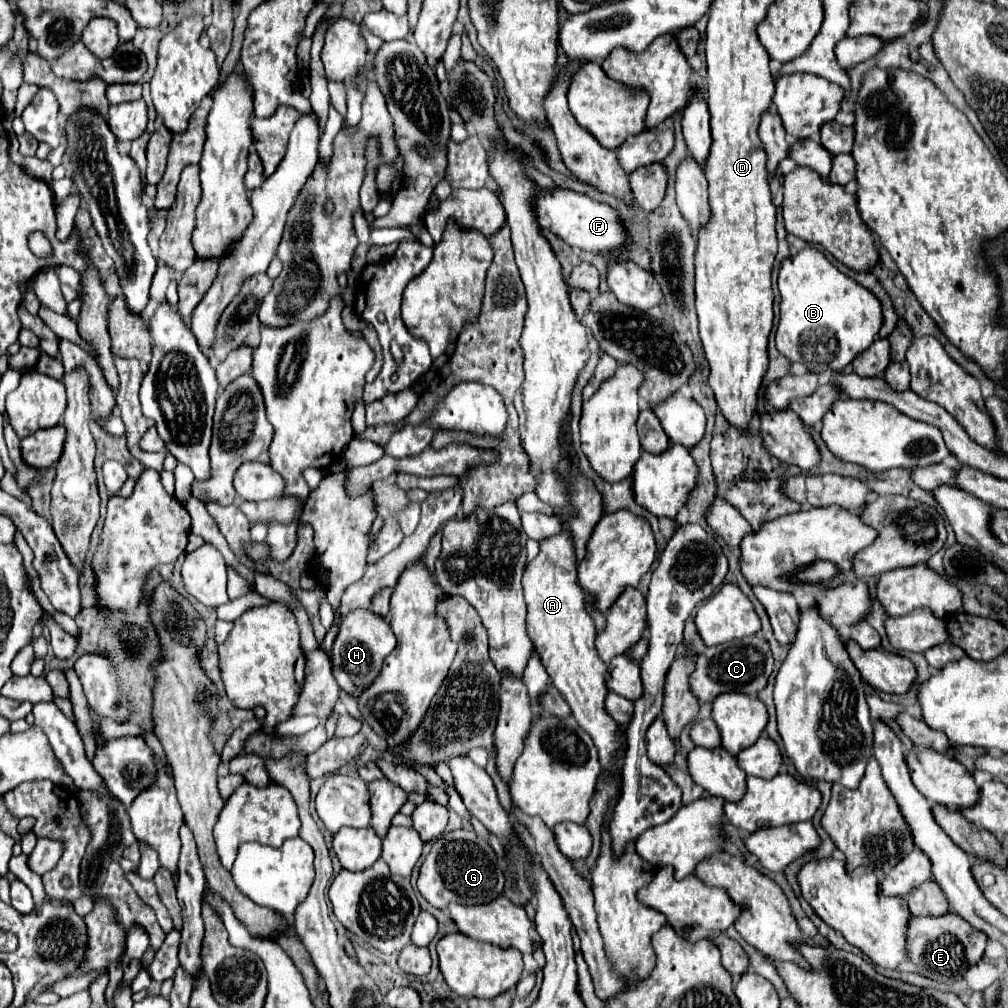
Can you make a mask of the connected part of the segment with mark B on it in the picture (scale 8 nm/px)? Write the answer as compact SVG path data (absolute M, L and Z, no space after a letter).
M807 247L783 259L777 281L781 291L781 319L775 339L779 353L785 355L789 361L803 363L809 371L825 371L829 367L831 371L841 371L875 341L875 335L883 323L881 303L865 287L837 271L821 251Z

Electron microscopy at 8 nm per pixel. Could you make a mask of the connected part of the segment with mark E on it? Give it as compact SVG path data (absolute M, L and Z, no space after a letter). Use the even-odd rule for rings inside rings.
M941 915L941 917L913 917L907 925L907 957L915 965L915 971L923 977L929 977L939 983L953 983L965 975L965 971L981 961L985 951L987 935L971 927L959 915Z

